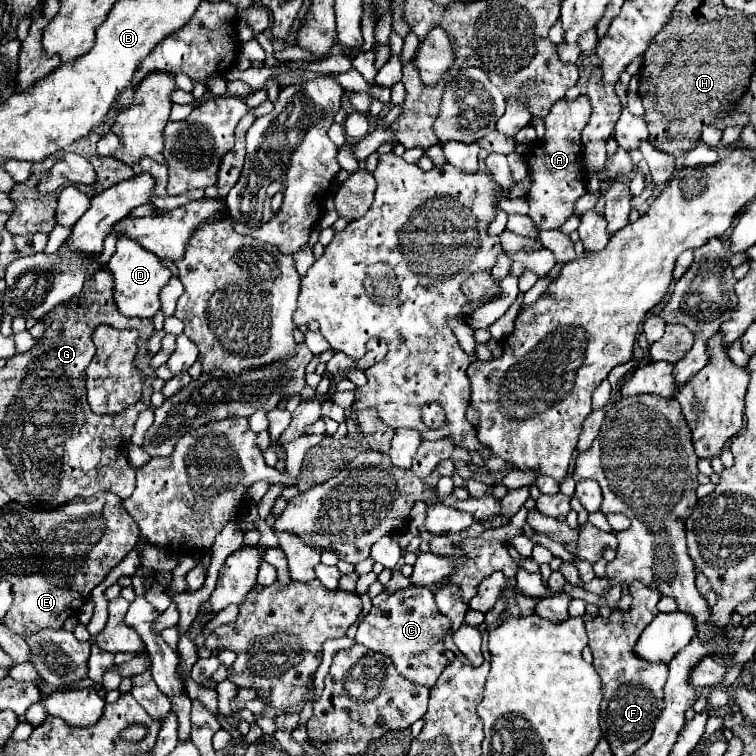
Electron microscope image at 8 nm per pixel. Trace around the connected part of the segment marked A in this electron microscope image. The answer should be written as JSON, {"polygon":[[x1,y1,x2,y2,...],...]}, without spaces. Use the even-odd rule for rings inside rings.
{"polygon":[[589,96,577,100,559,100,553,104,545,122,545,140,529,146,527,166,533,170,533,182,527,194,529,216,541,230,559,228,571,214,575,200,585,194,585,166,581,158,581,130,585,128,591,114]]}

